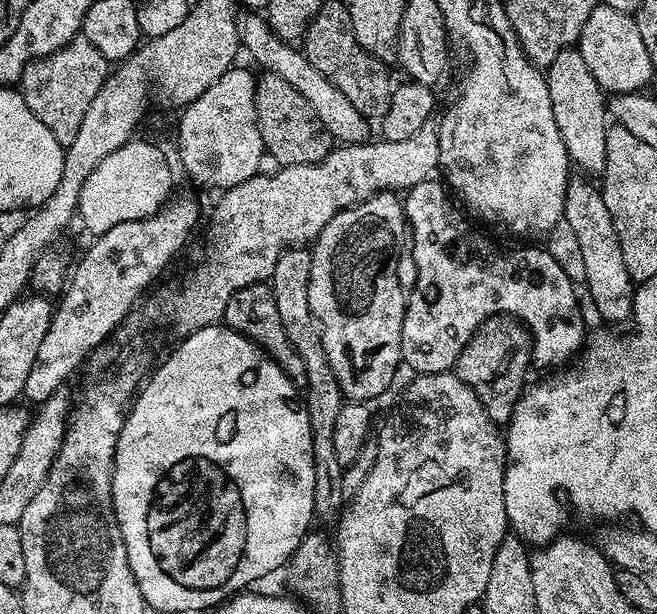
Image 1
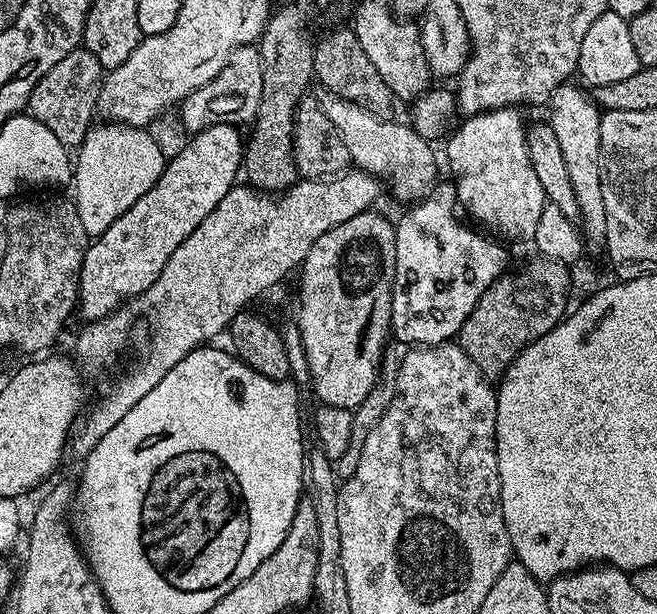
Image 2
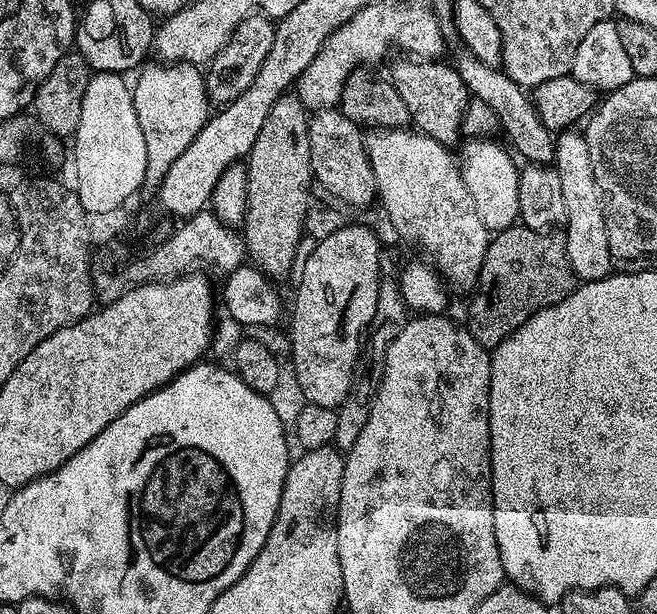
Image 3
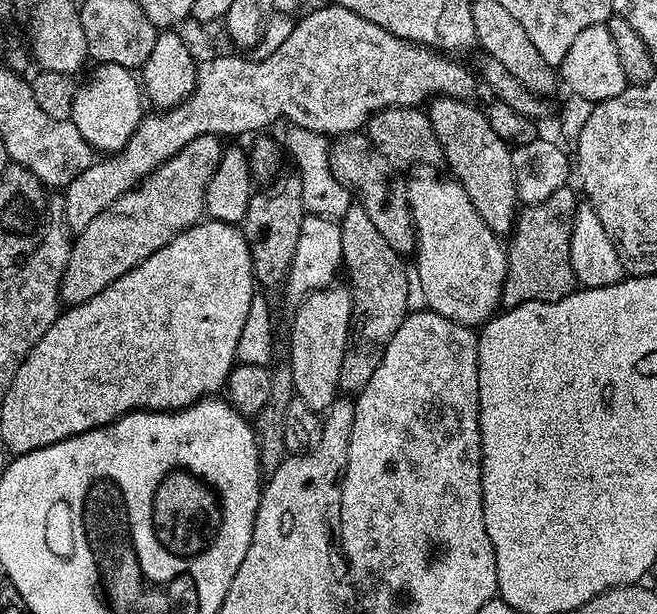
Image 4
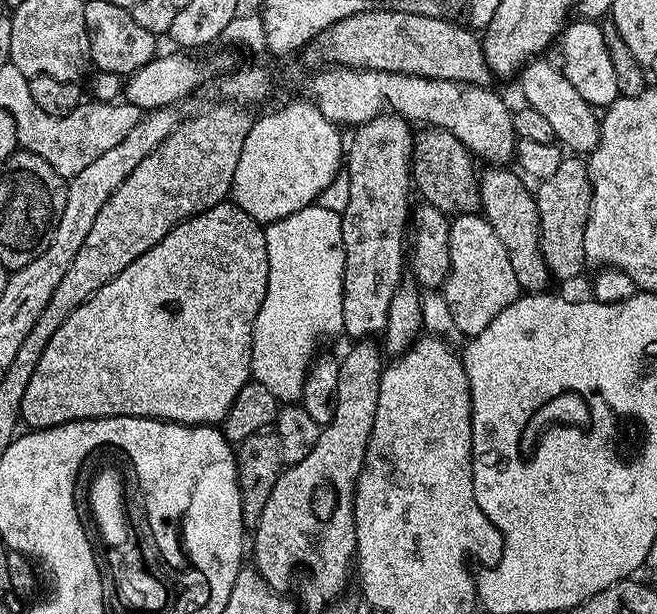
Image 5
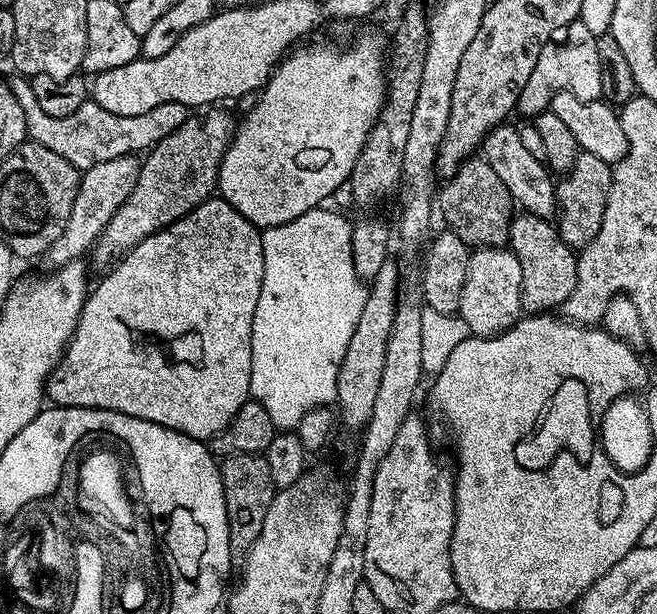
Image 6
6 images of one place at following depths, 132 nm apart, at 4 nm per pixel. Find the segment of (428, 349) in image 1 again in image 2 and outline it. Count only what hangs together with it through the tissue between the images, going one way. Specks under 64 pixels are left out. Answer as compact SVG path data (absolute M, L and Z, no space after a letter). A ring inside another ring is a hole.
M437 183L432 189L432 195L425 196L423 200L411 205L408 212L401 218L400 224L395 225L396 230L396 265L394 266L394 282L392 283L392 326L391 335L396 336L404 346L435 346L449 343L453 338L459 337L460 328L466 322L470 310L486 294L498 277L505 275L509 267L508 256L504 253L505 245L489 238L487 235L479 236L475 227L467 228L460 224L456 217L458 200L455 187L451 183Z

